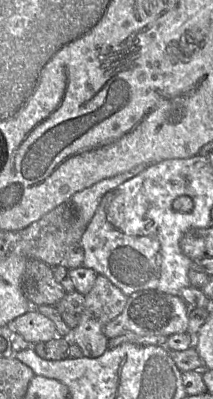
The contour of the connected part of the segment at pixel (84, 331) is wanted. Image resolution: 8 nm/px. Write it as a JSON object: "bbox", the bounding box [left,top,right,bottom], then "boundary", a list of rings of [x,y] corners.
{"bbox":[64,274,126,358],"boundary":[[[98,274],[93,288],[85,295],[78,325],[64,338],[80,347],[87,358],[97,358],[108,349],[103,327],[122,313],[126,296],[108,278]]]}

